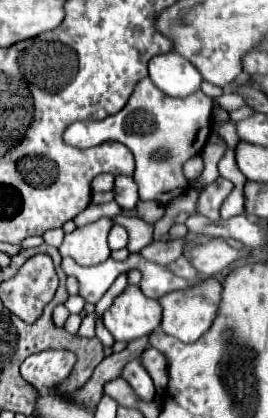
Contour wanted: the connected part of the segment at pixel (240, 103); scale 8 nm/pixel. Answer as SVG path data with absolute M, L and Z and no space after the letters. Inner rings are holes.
M233 92L223 94L221 98L217 98L217 102L219 102L219 106L221 106L225 112L229 112L229 114L231 114L233 110L239 110L239 108L247 106L245 98L243 98L241 94L233 94Z

